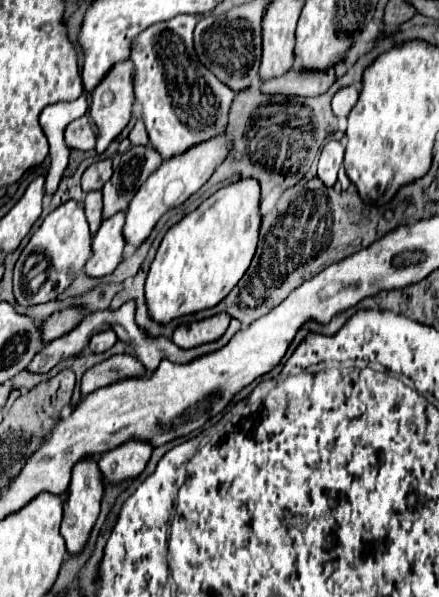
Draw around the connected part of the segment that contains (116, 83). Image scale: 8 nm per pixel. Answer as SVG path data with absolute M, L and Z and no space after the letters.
M123 60L121 64L115 64L111 68L111 72L105 74L103 80L93 88L89 116L93 118L95 126L99 128L99 136L97 136L97 144L95 144L95 150L99 154L127 126L127 122L131 118L131 106L133 106L133 84L131 84L131 76L133 76L133 64L129 60Z

